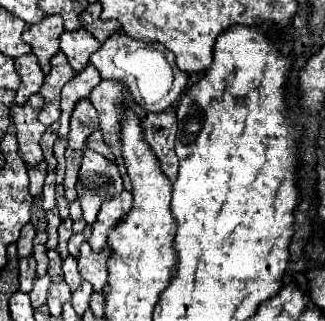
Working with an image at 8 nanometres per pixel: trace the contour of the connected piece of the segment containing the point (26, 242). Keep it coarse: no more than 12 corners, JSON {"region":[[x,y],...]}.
{"region":[[32,223],[22,229],[16,243],[20,257],[32,255]]}

